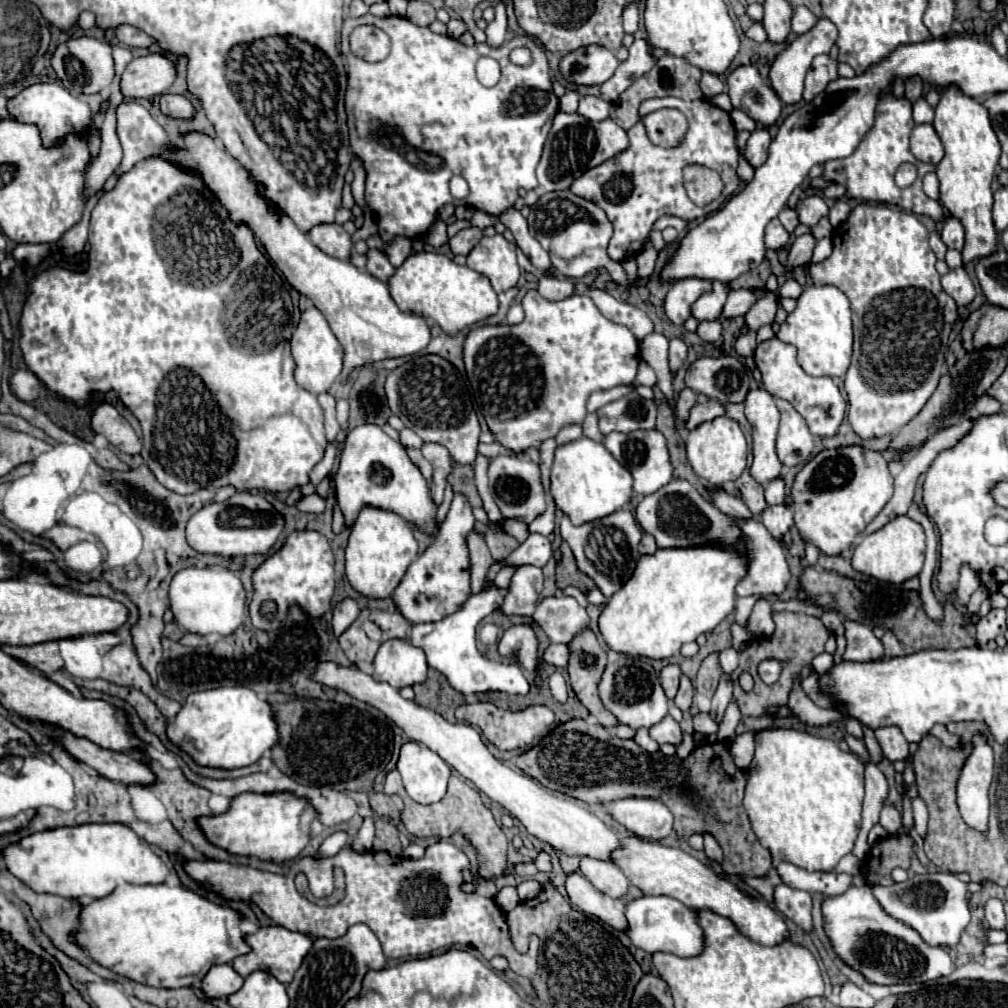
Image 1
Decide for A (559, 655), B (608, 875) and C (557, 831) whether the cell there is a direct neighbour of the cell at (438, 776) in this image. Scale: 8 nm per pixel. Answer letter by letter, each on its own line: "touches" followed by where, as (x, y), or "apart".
A: apart
B: apart
C: touches (435, 753)

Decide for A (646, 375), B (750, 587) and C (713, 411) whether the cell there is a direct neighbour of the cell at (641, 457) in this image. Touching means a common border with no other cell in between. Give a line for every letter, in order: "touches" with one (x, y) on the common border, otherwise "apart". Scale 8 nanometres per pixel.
A: apart
B: touches (656, 490)
C: apart

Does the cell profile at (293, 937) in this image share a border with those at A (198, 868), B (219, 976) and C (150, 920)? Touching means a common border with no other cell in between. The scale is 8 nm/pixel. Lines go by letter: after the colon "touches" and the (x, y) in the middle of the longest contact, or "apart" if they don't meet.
A: touches (295, 930)
B: touches (237, 971)
C: touches (243, 954)

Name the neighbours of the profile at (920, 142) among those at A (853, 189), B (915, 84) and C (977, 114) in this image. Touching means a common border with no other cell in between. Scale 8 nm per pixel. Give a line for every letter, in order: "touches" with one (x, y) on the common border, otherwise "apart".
A: touches (913, 154)
B: apart
C: touches (941, 143)

